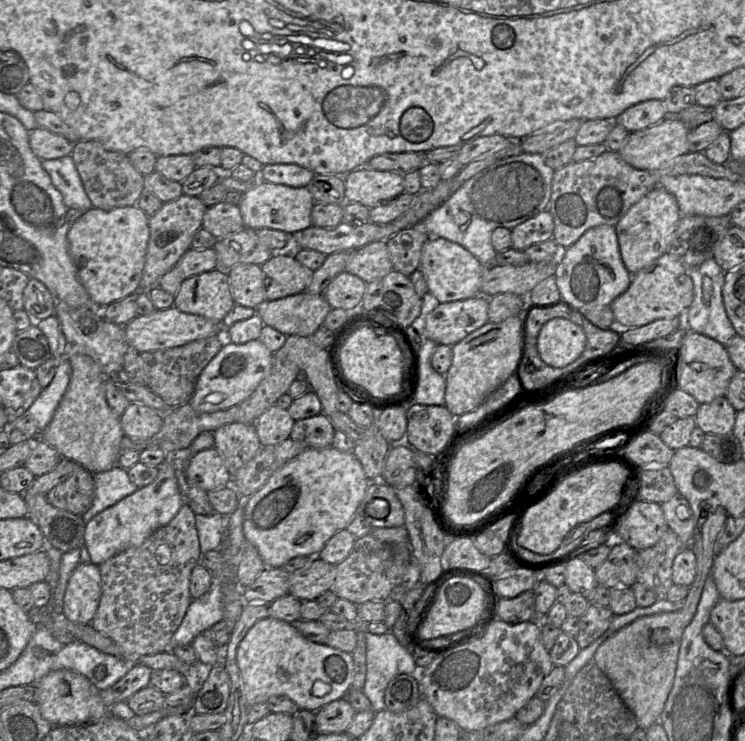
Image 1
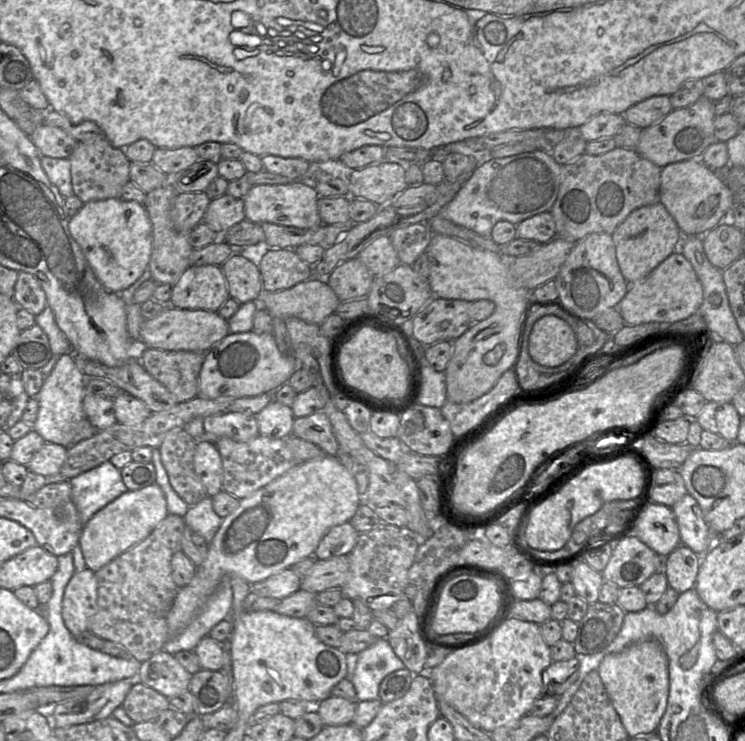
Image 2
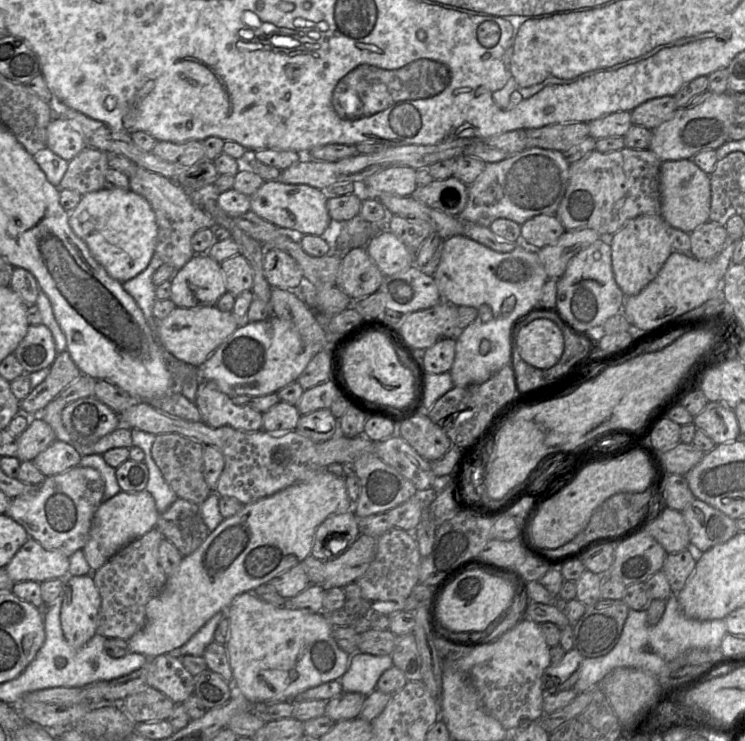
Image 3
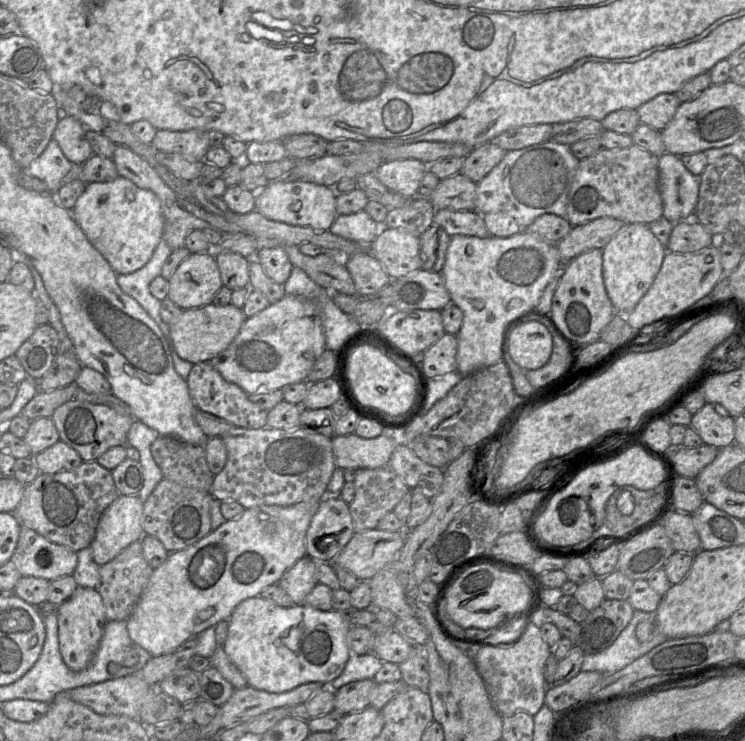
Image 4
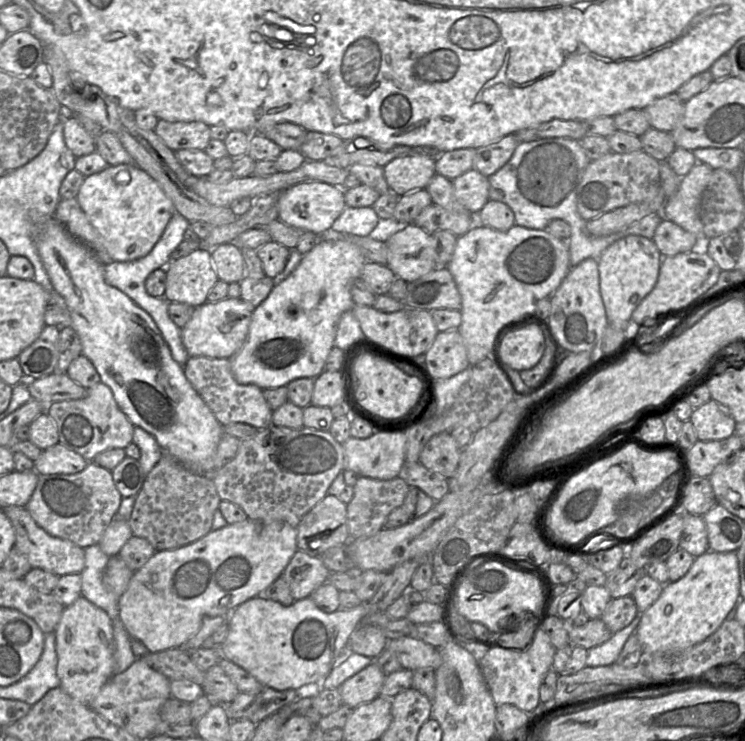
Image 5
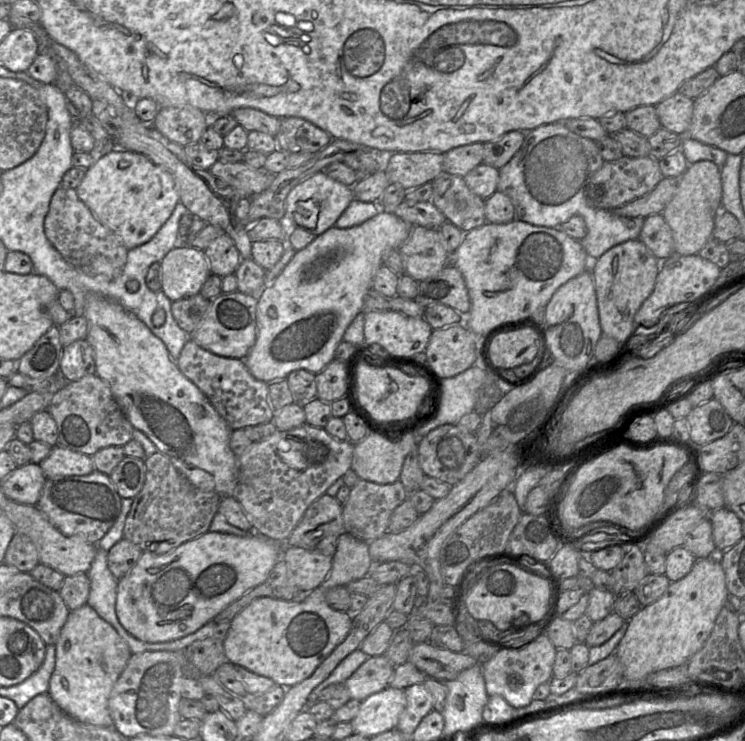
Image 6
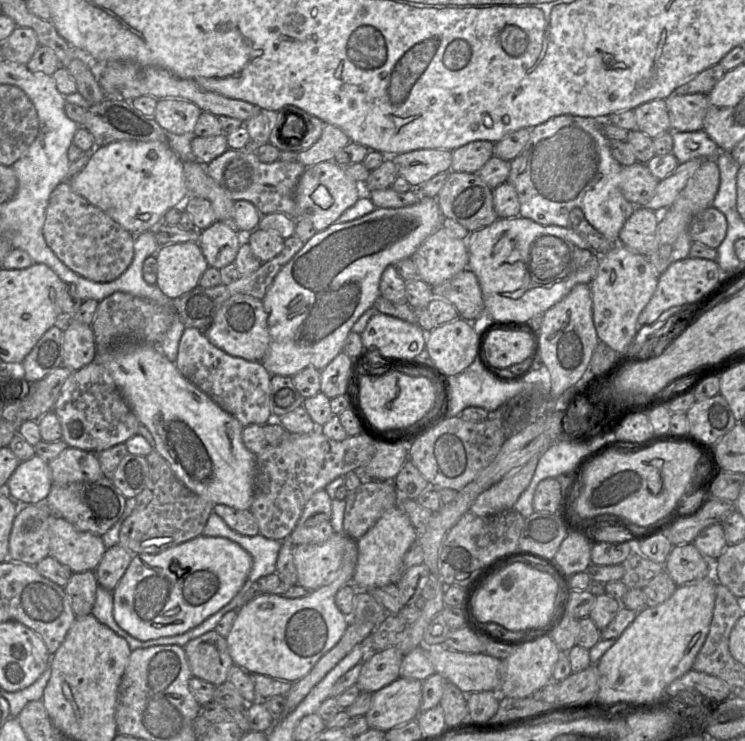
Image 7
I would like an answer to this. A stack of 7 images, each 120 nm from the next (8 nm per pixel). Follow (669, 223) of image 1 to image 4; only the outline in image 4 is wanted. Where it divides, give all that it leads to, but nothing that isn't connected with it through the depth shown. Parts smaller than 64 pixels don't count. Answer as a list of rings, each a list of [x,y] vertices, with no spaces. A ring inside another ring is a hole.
[[[625,224],[602,248],[603,281],[617,314],[630,313],[652,285],[667,249],[654,236],[647,224]]]

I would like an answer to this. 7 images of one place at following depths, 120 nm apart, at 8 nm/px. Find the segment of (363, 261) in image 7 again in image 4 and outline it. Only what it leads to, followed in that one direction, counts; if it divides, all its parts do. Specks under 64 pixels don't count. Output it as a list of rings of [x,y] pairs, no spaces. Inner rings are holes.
[[[285,295],[261,312],[246,318],[233,342],[210,362],[228,382],[240,386],[248,395],[259,391],[273,391],[297,382],[304,382],[321,354],[326,350],[326,339],[319,310],[309,299]]]

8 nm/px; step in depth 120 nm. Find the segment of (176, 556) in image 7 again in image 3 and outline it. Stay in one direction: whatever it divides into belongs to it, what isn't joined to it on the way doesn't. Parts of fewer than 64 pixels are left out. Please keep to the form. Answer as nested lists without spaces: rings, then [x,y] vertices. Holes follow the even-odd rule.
[[[327,469],[308,481],[243,505],[235,515],[223,519],[193,553],[183,557],[177,570],[167,578],[162,591],[147,603],[146,623],[127,641],[129,652],[152,658],[181,647],[213,615],[226,611],[235,596],[253,591],[303,561],[311,553],[317,527],[329,516],[346,513],[353,506],[347,494],[345,476],[337,476]]]

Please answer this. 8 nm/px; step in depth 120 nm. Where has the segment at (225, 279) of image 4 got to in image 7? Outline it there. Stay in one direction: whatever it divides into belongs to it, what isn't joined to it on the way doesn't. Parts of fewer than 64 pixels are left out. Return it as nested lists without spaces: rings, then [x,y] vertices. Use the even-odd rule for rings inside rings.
[[[216,221],[200,231],[198,244],[209,266],[221,269],[236,259],[243,236],[237,229],[222,221]]]

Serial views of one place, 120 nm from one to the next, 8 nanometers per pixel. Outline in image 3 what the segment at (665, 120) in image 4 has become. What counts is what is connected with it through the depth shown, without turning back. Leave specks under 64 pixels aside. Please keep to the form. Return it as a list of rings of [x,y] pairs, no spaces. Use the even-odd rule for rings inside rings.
[[[663,96],[648,100],[633,109],[632,124],[654,130],[669,120],[678,109],[673,96]]]

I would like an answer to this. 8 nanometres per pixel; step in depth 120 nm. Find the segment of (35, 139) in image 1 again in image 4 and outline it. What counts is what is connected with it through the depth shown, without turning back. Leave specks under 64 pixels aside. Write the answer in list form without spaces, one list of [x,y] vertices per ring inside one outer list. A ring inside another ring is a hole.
[[[73,116],[59,119],[52,137],[73,164],[83,164],[94,154],[86,138],[86,128]]]

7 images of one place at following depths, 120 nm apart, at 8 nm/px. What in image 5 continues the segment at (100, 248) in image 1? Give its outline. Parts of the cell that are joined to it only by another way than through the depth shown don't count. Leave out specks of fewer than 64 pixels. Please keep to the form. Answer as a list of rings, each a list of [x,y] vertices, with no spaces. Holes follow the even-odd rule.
[[[135,163],[109,165],[98,173],[86,176],[76,199],[101,235],[108,257],[119,262],[146,256],[175,212],[173,202],[160,185]]]

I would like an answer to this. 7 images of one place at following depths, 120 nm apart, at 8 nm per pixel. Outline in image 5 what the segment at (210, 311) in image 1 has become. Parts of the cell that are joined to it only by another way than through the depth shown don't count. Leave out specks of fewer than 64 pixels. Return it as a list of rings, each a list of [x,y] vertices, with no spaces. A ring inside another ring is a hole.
[[[201,246],[165,267],[168,302],[179,302],[193,307],[207,302],[209,291],[219,280],[214,268],[211,250]]]

